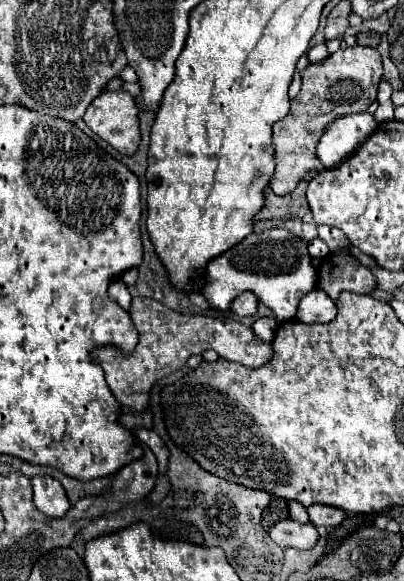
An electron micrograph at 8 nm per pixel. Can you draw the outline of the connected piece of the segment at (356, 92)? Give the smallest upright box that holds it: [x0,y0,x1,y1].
[270,46,380,194]

